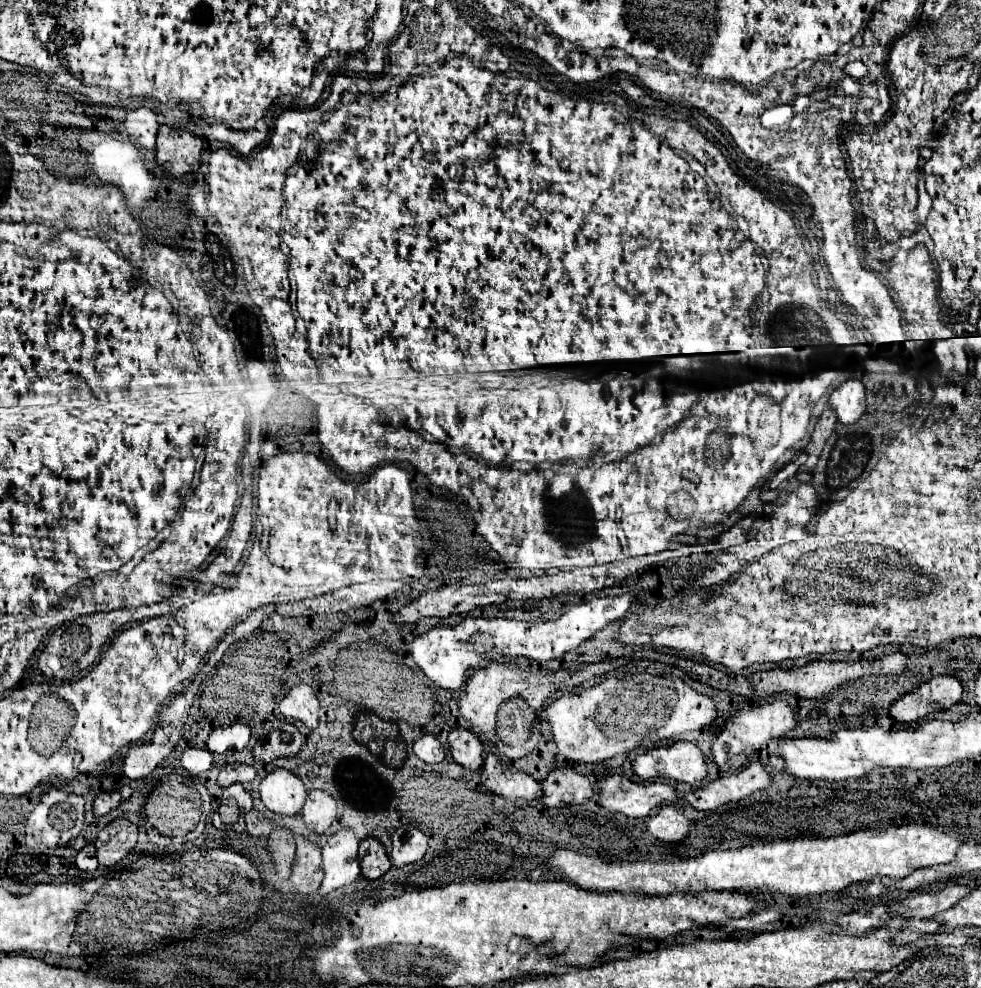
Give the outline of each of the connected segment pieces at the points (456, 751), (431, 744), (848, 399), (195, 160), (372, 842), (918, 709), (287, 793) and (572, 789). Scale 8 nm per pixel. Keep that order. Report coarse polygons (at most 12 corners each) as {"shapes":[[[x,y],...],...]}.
{"shapes":[[[451,730],[455,762],[483,766],[483,742],[471,730]],[[425,734],[413,750],[427,764],[445,758],[439,738]],[[853,376],[829,398],[841,424],[865,412],[865,386]],[[161,126],[155,162],[173,176],[201,164],[203,140]],[[375,838],[361,842],[363,876],[383,876],[391,868],[385,846]],[[937,676],[891,706],[897,722],[917,722],[957,706],[957,676]],[[285,768],[261,780],[263,804],[279,814],[301,812],[307,790]],[[557,768],[543,782],[545,806],[585,804],[591,780]]]}

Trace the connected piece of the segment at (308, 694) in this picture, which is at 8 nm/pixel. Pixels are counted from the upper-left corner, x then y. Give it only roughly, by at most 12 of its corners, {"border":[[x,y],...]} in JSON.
{"border":[[299,684],[279,702],[279,712],[309,728],[317,726],[319,700]]}

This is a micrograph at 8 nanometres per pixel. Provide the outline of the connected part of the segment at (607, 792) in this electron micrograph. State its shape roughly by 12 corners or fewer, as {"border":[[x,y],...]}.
{"border":[[607,776],[599,804],[629,818],[649,816],[679,794],[665,782]]}

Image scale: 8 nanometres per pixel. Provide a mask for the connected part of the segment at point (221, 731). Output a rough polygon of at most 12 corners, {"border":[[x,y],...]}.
{"border":[[245,724],[213,728],[207,750],[243,750],[251,738]]}

